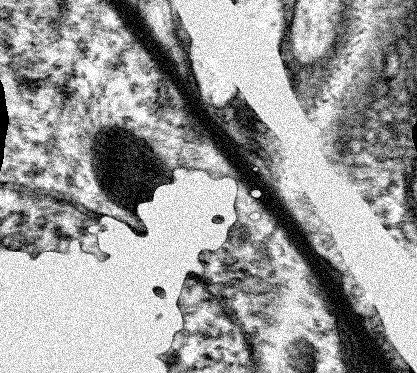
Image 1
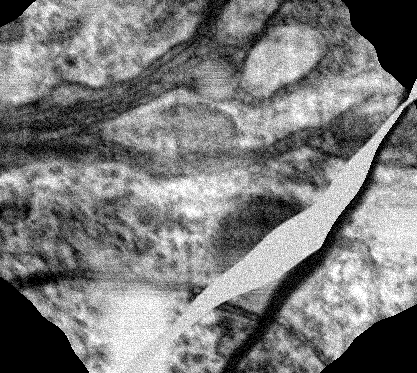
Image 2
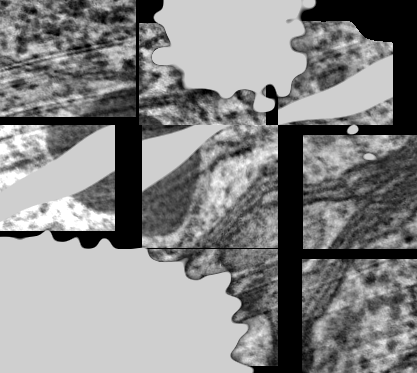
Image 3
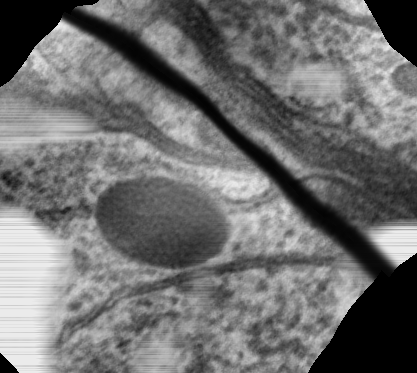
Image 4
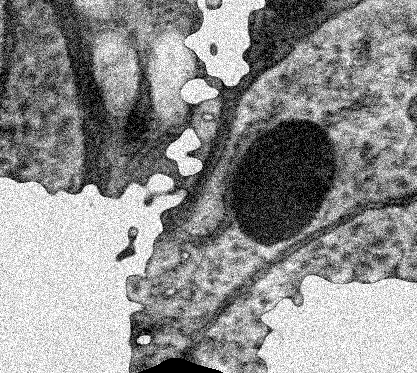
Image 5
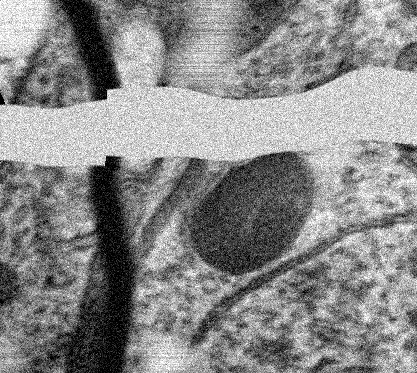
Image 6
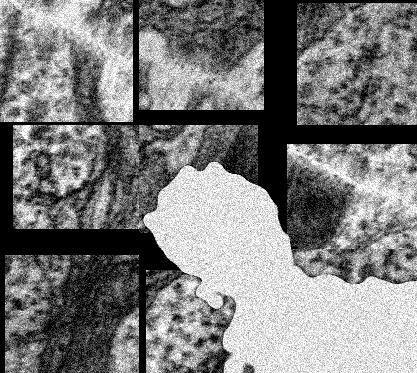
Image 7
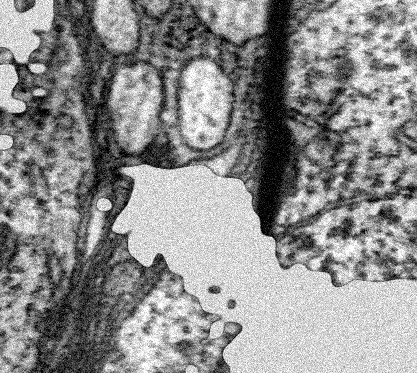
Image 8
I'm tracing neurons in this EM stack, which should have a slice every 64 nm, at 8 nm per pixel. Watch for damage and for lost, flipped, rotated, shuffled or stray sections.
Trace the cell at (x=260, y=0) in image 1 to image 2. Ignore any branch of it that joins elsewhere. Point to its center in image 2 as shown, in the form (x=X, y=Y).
(x=284, y=53)

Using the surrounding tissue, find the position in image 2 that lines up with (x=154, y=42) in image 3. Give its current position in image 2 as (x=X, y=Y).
(x=197, y=358)

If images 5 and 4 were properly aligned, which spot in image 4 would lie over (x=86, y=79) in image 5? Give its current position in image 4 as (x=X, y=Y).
(x=209, y=41)

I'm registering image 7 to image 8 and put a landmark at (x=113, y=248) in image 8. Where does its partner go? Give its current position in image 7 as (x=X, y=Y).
(x=111, y=259)

